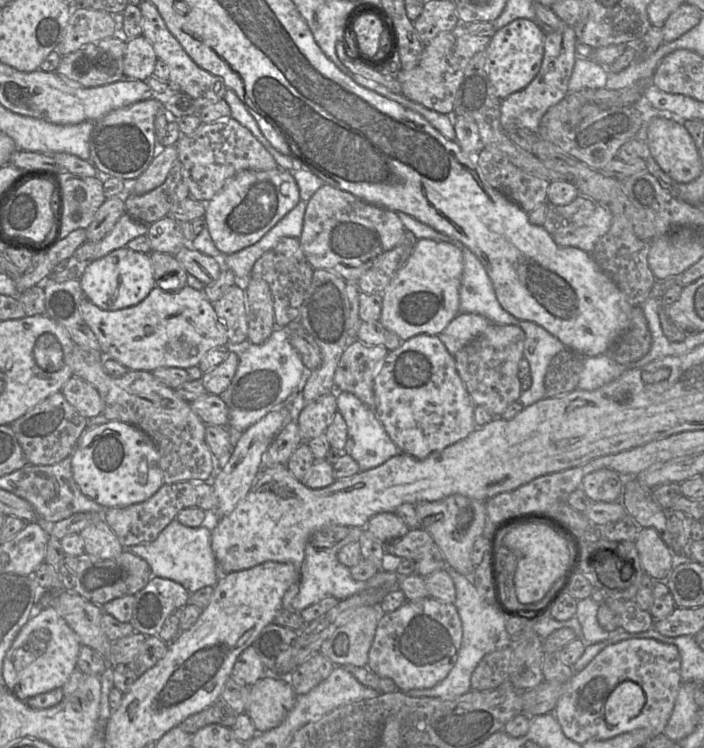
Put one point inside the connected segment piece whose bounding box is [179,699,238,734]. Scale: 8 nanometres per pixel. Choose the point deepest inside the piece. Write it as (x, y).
(219, 712)

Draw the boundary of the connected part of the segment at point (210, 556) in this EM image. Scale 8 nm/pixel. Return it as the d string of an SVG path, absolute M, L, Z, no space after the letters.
M175 518L153 542L138 544L125 550L143 558L151 567L154 576L173 580L193 593L204 587L214 586L220 579L219 565L212 550L211 540L212 532L208 528L187 527Z

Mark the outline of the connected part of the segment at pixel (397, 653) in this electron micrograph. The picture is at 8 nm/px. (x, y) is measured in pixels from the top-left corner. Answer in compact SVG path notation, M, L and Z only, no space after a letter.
M430 597L407 600L395 611L382 614L367 667L380 678L391 678L402 692L432 688L456 664L462 637L462 623L454 604Z

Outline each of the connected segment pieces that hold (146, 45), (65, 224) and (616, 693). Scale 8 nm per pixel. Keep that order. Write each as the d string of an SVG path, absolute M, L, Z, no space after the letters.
M144 36L128 40L123 59L125 78L147 80L153 76L157 60L152 44Z
M67 171L54 175L59 199L59 238L79 228L86 229L106 197L103 177L80 177Z
M632 681L620 683L609 695L604 706L607 724L616 726L637 717L645 702L645 693L637 683Z

